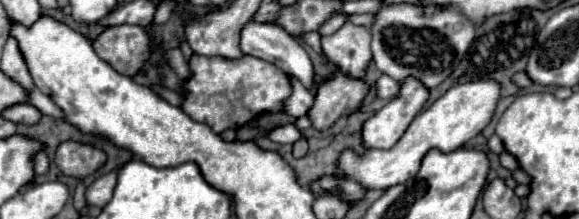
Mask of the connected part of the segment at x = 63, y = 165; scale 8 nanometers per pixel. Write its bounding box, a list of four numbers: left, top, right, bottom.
[54,142,106,178]

